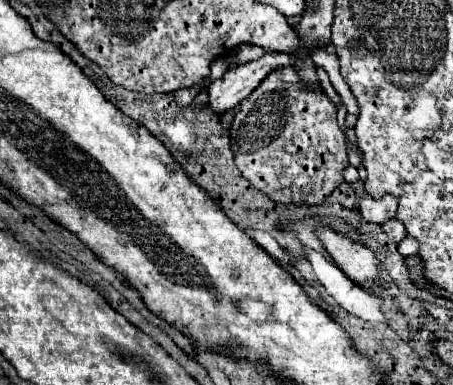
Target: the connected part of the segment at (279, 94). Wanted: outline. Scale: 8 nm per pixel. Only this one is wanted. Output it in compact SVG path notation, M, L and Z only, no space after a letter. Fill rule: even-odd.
M279 67L259 83L259 87L235 109L235 119L229 133L231 151L239 171L247 181L251 181L253 187L277 203L317 205L343 183L343 169L349 165L349 159L347 137L337 123L337 107L323 93L323 89L307 87L293 67Z

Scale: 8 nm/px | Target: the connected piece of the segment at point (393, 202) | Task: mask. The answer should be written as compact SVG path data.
M383 195L381 199L365 197L359 201L361 215L371 223L385 223L387 219L395 217L397 213L397 197L395 195Z

